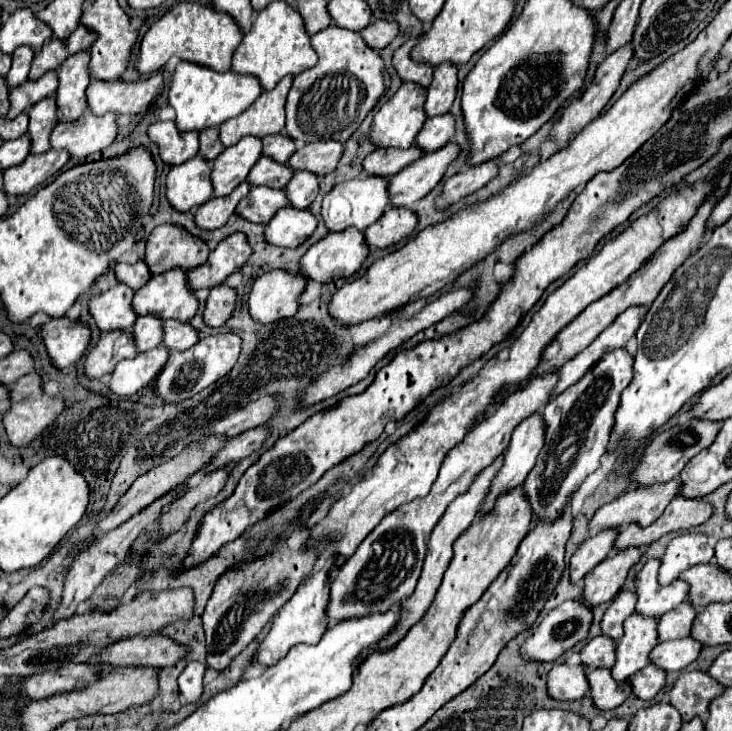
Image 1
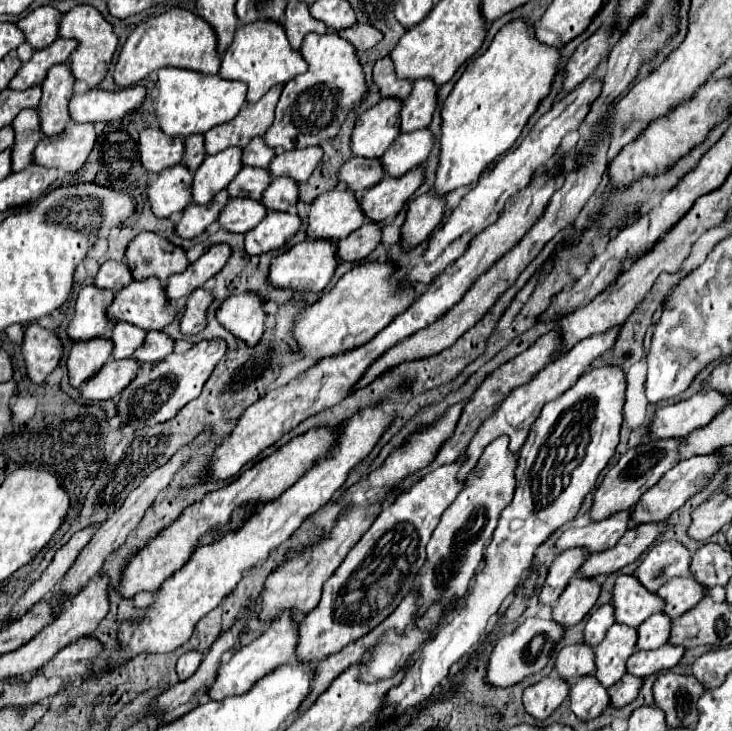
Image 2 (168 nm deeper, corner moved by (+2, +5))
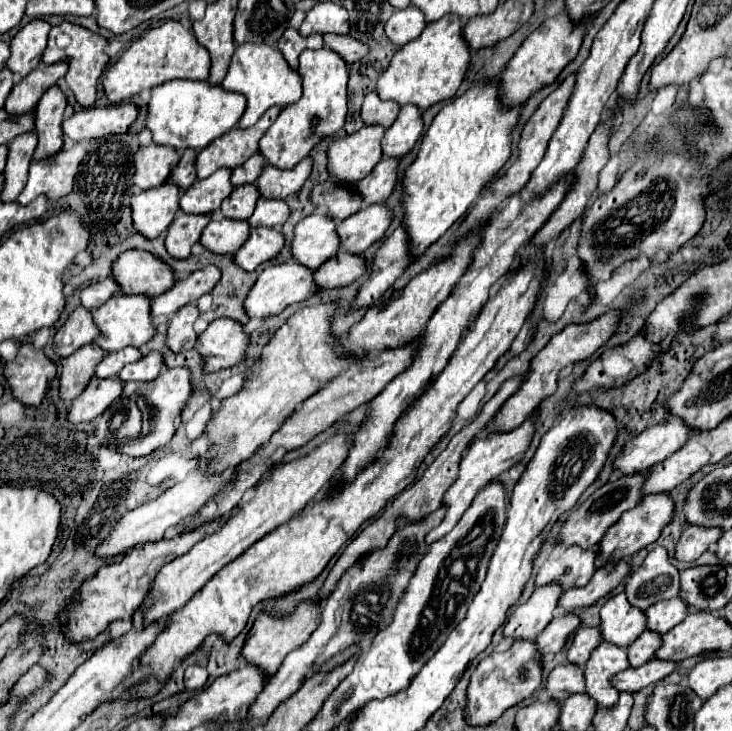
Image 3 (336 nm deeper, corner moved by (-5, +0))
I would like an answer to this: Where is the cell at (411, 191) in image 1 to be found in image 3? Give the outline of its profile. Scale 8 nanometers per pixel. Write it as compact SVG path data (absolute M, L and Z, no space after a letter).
M374 203L360 209L358 213L338 223L342 249L348 253L362 255L374 241L384 237L392 219L394 213L386 203Z

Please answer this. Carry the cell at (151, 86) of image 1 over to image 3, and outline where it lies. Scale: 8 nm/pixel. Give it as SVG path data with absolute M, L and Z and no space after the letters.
M128 101L120 105L88 107L70 115L62 123L62 129L74 141L84 141L112 133L126 133L126 129L130 127L130 123L136 121L136 117L138 117L138 105Z

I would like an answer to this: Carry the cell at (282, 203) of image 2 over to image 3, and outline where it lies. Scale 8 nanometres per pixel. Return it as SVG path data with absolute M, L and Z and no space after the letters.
M260 199L248 223L252 227L282 227L290 217L290 207L284 199Z

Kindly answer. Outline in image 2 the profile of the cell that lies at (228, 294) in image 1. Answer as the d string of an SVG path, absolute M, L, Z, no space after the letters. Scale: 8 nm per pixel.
M195 290L187 296L187 304L185 304L185 312L179 320L179 330L181 334L185 336L191 336L191 334L197 334L205 328L207 320L205 320L205 312L207 312L207 306L213 302L213 296L209 290Z

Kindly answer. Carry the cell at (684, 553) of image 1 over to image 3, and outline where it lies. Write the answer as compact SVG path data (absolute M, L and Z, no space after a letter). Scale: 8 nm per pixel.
M664 547L652 549L644 563L634 569L626 581L626 595L630 597L630 603L644 611L662 599L676 597L678 593L680 571L672 565Z

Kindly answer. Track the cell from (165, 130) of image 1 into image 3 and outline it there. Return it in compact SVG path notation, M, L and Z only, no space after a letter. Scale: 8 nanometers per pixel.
M152 143L148 147L140 147L134 155L136 187L150 189L166 183L178 161L180 161L180 153L176 149L170 149L168 145Z

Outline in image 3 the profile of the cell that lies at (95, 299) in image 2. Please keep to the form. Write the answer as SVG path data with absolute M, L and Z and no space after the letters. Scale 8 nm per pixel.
M76 307L68 321L54 335L54 351L62 357L72 355L86 343L94 343L100 327L92 319L92 311L86 307Z

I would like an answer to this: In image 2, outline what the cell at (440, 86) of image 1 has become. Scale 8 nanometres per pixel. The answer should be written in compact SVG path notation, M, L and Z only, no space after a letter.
M415 80L413 90L403 100L399 112L399 130L403 134L425 128L437 106L437 86L431 80Z

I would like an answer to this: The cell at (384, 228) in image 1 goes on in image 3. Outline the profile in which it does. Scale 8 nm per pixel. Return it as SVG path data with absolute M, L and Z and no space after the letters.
M338 251L330 261L316 269L316 285L320 289L332 289L350 285L352 281L360 279L366 273L366 259L354 253Z

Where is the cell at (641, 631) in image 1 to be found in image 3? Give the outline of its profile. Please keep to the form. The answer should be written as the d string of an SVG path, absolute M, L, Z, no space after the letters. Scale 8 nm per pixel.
M604 641L586 661L586 693L596 699L600 707L610 707L618 701L620 691L612 687L612 677L628 667L626 649Z

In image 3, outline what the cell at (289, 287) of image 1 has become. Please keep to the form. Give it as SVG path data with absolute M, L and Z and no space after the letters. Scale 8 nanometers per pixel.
M220 317L208 325L204 333L198 335L198 351L206 359L206 371L220 371L238 365L246 359L246 349L250 347L250 335L244 331L244 325L230 317Z

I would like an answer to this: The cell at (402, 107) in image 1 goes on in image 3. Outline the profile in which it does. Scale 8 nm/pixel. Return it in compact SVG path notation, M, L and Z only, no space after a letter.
M366 125L360 131L336 139L328 147L330 173L342 185L354 185L382 159L382 125Z

